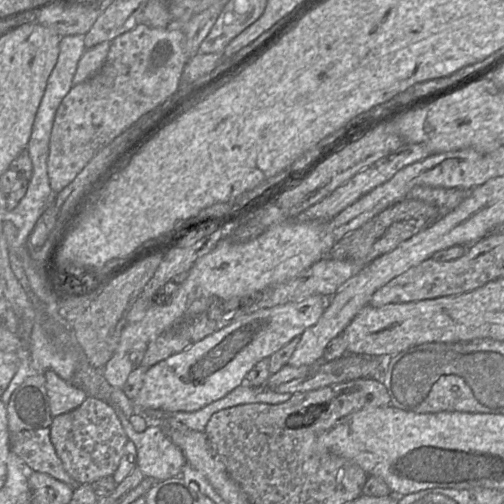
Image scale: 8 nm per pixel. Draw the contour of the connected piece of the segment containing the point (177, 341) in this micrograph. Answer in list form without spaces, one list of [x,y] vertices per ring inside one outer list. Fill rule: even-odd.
[[[206,312],[185,314],[174,321],[156,339],[148,343],[140,366],[149,369],[225,326],[227,326],[225,321],[212,319]]]

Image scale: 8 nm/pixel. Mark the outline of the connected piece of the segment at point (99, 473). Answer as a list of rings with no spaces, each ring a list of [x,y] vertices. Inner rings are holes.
[[[87,397],[78,408],[52,419],[50,440],[69,476],[78,484],[91,484],[114,474],[129,439],[113,407]]]

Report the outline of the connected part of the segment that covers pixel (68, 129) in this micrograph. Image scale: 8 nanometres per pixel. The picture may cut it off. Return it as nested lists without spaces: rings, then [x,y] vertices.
[[[141,22],[111,41],[103,67],[86,81],[73,85],[57,109],[47,161],[51,189],[56,193],[60,192],[73,181],[100,149],[110,144],[141,116],[174,94],[180,85],[187,61],[186,36],[178,29],[153,28]]]

